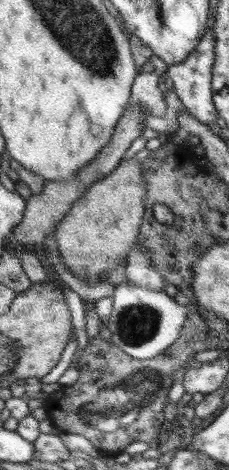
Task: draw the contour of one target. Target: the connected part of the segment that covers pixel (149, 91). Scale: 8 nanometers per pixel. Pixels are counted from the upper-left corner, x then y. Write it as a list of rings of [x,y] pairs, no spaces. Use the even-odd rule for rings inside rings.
[[[152,55],[150,62],[155,70],[149,74],[139,74],[132,85],[129,106],[140,104],[146,106],[150,114],[157,118],[163,118],[169,111],[166,100],[159,87],[159,78],[168,70],[168,64],[156,55]]]

